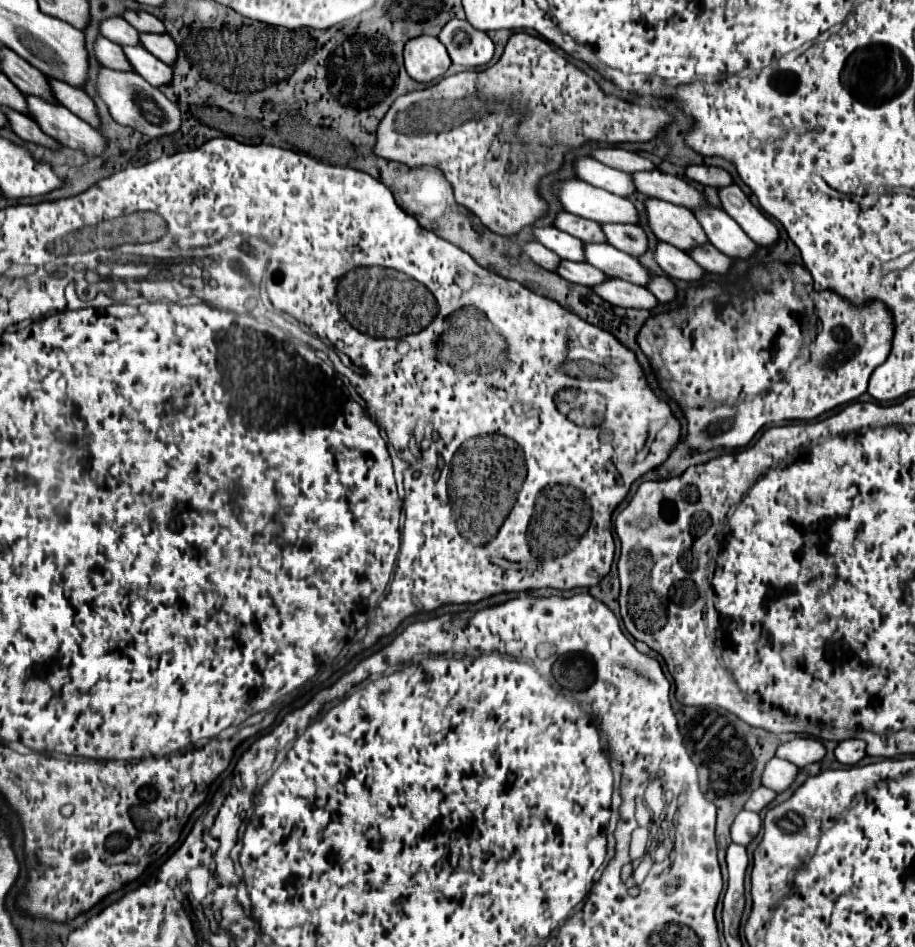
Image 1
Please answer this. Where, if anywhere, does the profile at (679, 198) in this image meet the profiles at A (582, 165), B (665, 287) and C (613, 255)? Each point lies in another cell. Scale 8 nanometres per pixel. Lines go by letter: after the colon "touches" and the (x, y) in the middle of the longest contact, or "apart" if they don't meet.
A: touches (632, 183)
B: apart
C: apart

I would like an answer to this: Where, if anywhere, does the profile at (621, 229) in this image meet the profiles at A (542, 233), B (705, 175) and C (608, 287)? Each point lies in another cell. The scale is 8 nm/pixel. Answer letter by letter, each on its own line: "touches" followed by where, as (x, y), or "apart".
A: apart
B: apart
C: apart

